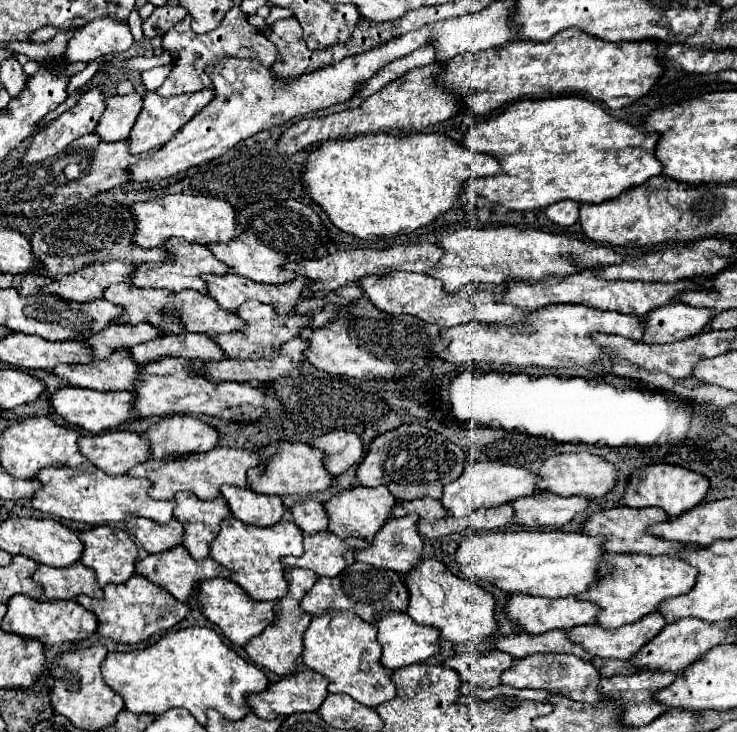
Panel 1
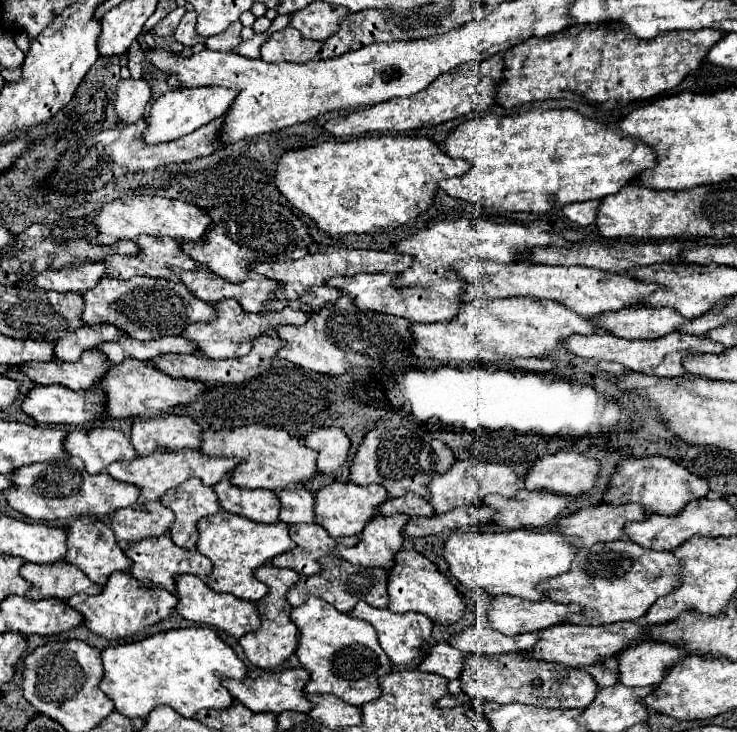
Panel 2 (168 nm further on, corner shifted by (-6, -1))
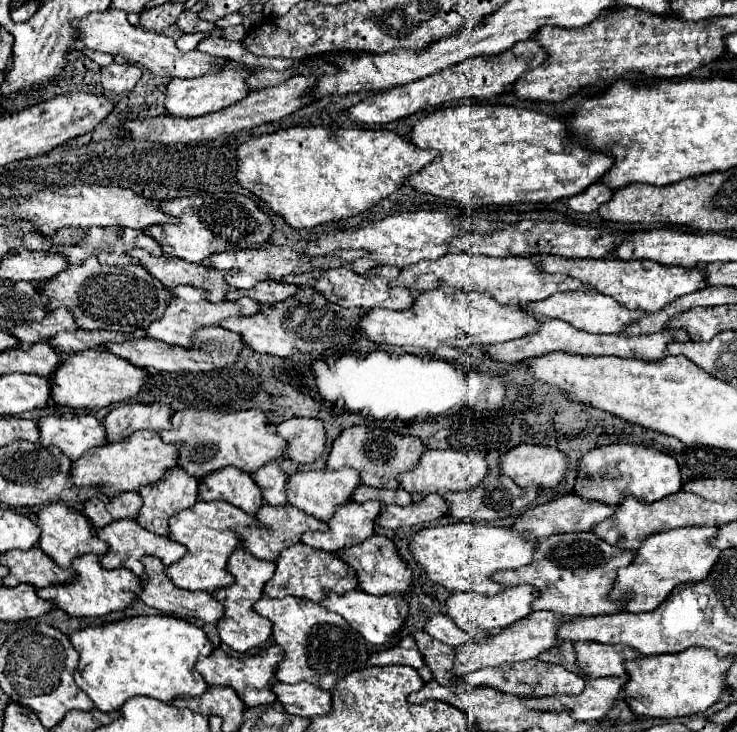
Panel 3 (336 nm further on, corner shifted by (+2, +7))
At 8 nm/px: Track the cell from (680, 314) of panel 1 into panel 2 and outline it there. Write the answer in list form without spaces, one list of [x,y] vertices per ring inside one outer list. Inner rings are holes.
[[[631,306],[619,312],[607,312],[603,316],[597,316],[595,322],[613,336],[629,340],[655,340],[679,330],[679,326],[691,320],[687,320],[677,310],[671,308]]]

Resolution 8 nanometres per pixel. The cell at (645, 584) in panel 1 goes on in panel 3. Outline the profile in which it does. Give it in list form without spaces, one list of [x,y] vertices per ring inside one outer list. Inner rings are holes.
[[[595,532],[547,536],[547,540],[541,540],[535,548],[535,564],[527,564],[527,568],[519,568],[515,572],[495,572],[495,576],[491,578],[503,586],[535,586],[539,596],[531,604],[533,610],[549,610],[567,618],[599,616],[623,610],[623,604],[609,602],[607,594],[611,592],[617,578],[617,568],[629,566],[633,562],[633,552],[613,548],[611,544],[603,542]]]

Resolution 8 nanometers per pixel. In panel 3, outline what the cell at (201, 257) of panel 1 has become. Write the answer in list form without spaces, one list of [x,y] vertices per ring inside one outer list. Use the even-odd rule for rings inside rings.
[[[95,228],[89,230],[87,236],[77,246],[53,246],[51,252],[63,254],[70,265],[79,265],[79,262],[95,256],[101,264],[109,266],[125,266],[137,264],[125,250],[135,246],[133,230],[121,228]]]

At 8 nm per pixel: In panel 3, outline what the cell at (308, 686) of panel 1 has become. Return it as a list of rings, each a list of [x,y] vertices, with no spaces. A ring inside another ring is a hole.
[[[277,644],[265,646],[255,656],[231,656],[231,654],[223,652],[221,648],[215,648],[211,652],[211,656],[203,656],[197,660],[195,670],[205,678],[205,682],[209,686],[233,688],[245,706],[261,706],[261,704],[271,704],[275,700],[271,686],[277,682],[275,680],[275,668],[281,660],[283,660],[283,650]]]

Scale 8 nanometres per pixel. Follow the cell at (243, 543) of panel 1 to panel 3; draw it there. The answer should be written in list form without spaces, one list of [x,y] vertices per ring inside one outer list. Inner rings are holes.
[[[199,500],[189,510],[173,514],[169,520],[169,540],[179,542],[187,548],[187,556],[167,566],[167,578],[183,590],[207,590],[213,592],[233,582],[233,576],[225,570],[227,556],[241,544],[239,536],[231,532],[231,526],[259,526],[257,520],[243,510],[227,504],[225,500],[203,502]]]

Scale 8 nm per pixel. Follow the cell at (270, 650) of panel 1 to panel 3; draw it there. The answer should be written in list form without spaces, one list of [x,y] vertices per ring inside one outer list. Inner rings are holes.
[[[237,548],[227,560],[227,572],[235,578],[235,582],[231,586],[211,592],[211,596],[217,602],[221,602],[225,608],[223,618],[217,622],[217,630],[219,630],[221,640],[227,646],[231,646],[235,652],[247,652],[251,648],[265,644],[265,640],[271,636],[271,620],[255,614],[253,604],[263,596],[263,584],[273,576],[275,562],[263,562],[251,556],[249,552],[245,552],[243,548]]]

